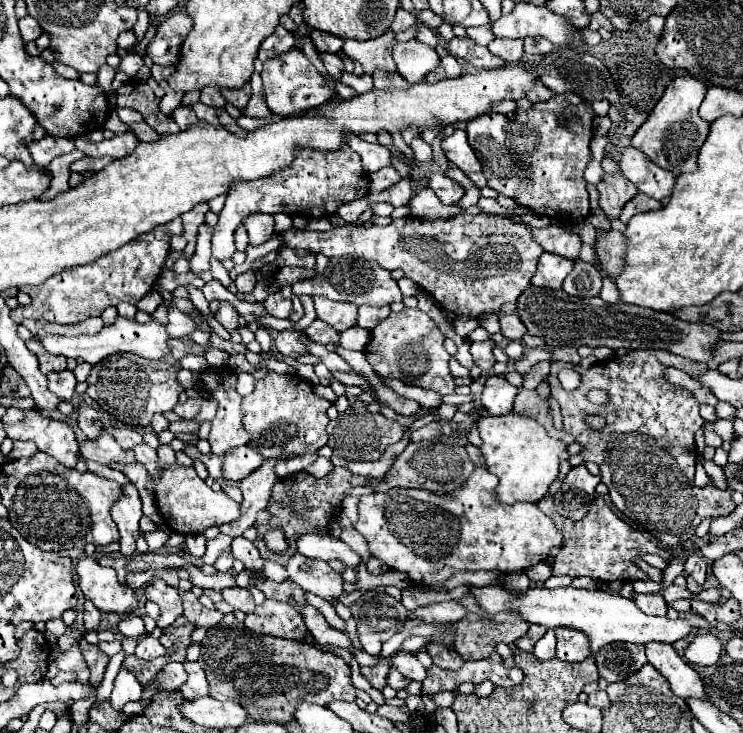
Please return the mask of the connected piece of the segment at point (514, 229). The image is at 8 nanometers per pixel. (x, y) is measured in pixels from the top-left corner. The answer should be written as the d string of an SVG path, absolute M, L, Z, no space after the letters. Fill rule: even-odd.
M459 214L453 218L437 218L437 220L419 220L405 218L393 220L389 226L335 226L329 232L315 230L283 230L279 232L285 248L291 250L309 250L313 254L331 256L357 256L365 260L373 260L387 270L401 268L407 278L417 282L423 290L427 290L443 310L455 316L481 318L489 314L499 314L499 306L505 302L517 302L519 294L531 284L531 278L537 270L537 260L543 254L543 248L533 240L531 228L525 224L517 224L507 218L497 218L489 214Z

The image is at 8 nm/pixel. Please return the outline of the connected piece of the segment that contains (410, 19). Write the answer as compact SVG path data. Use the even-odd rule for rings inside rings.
M399 8L397 14L395 14L395 20L393 20L393 24L391 24L391 30L393 30L393 32L403 32L403 30L411 28L415 22L417 22L417 18L415 18L411 12Z

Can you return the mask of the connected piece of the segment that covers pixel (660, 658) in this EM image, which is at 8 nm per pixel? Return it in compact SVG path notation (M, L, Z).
M649 642L647 644L647 660L649 664L659 670L671 684L671 690L683 698L703 698L709 700L699 674L675 652L671 644L663 642Z

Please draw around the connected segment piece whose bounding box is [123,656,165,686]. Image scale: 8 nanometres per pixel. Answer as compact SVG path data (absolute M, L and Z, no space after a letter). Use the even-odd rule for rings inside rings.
M127 656L125 662L123 662L123 666L125 666L131 674L135 674L135 678L137 678L143 686L147 686L149 680L155 678L155 674L163 668L163 664L165 664L165 658L157 658L155 662L143 662L143 660L135 658L135 656Z

